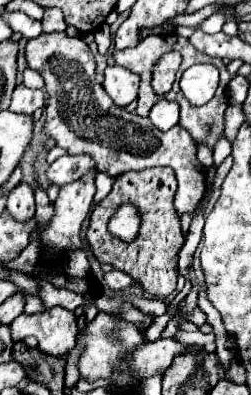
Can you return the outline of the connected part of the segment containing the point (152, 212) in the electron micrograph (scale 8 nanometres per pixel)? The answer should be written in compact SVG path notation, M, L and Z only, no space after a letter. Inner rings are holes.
M154 167L154 169L122 173L122 177L114 181L110 195L102 199L98 205L94 205L86 231L90 249L100 263L110 263L116 269L132 275L146 291L150 291L152 295L160 293L160 297L168 297L176 291L176 261L178 261L178 249L184 243L180 231L180 217L176 215L176 209L172 205L174 193L176 193L176 177L170 167ZM124 203L134 205L140 213L140 229L132 243L124 243L122 239L118 239L108 231L110 217Z

